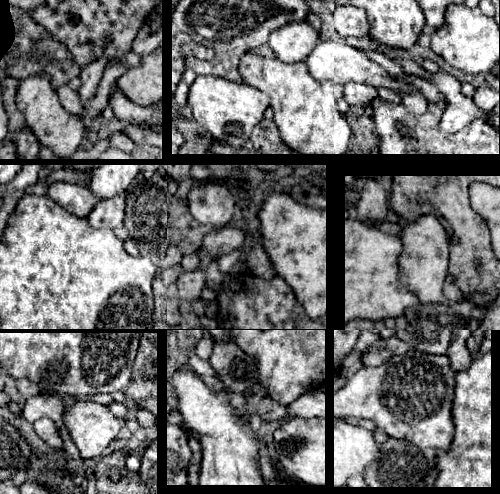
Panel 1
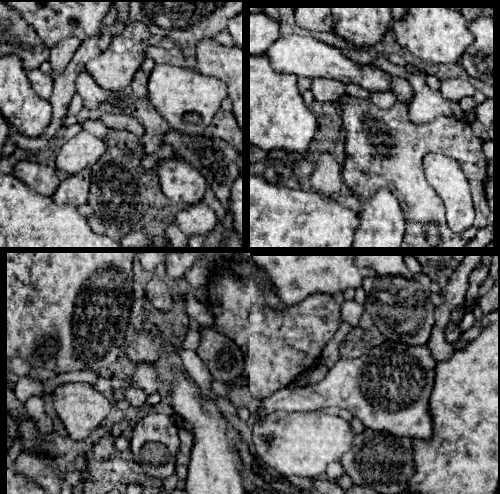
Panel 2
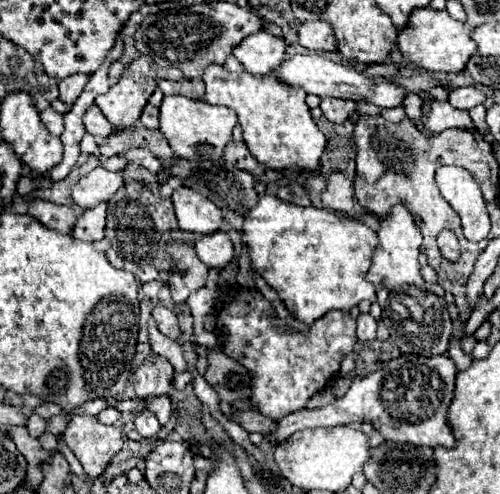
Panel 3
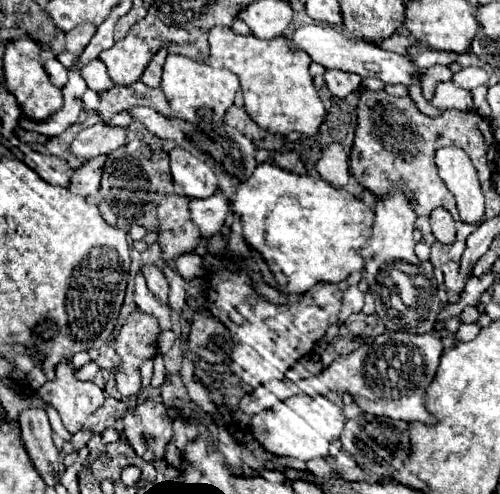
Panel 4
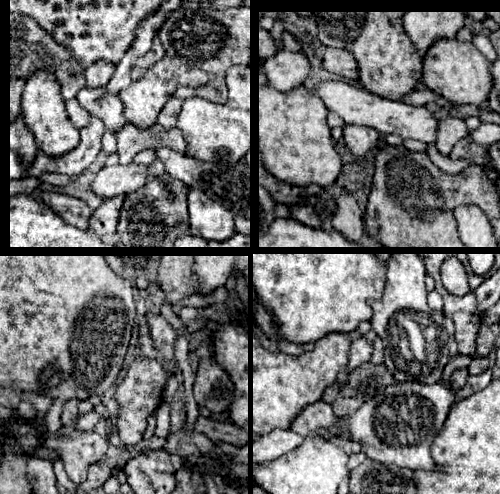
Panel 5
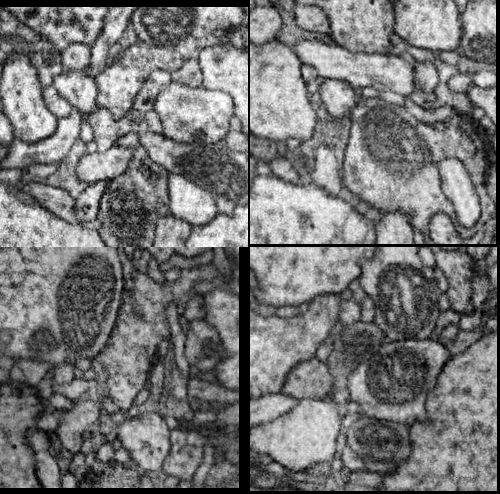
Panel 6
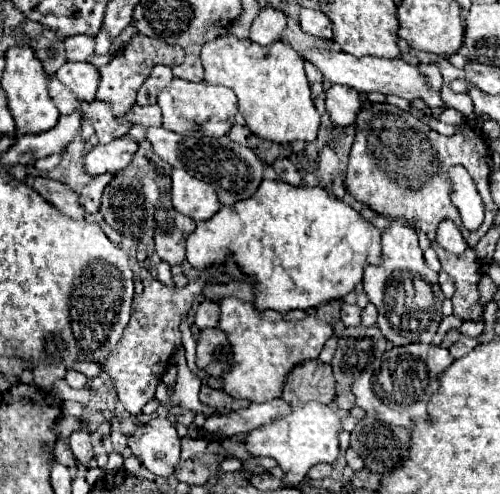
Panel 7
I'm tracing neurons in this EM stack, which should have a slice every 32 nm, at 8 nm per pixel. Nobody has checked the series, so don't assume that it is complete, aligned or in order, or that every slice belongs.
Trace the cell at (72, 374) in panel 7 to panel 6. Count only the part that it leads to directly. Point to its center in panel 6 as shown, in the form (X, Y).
(65, 374)

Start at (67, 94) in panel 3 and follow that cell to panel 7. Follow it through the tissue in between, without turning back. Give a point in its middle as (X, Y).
(79, 47)

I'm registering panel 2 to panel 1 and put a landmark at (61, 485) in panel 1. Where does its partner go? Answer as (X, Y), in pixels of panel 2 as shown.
(52, 464)

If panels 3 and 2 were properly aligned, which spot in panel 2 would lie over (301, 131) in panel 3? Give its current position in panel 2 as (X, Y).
(291, 112)

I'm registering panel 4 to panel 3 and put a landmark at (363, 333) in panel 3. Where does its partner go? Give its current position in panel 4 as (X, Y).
(351, 305)

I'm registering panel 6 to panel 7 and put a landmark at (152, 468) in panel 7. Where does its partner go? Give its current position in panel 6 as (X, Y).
(141, 462)

